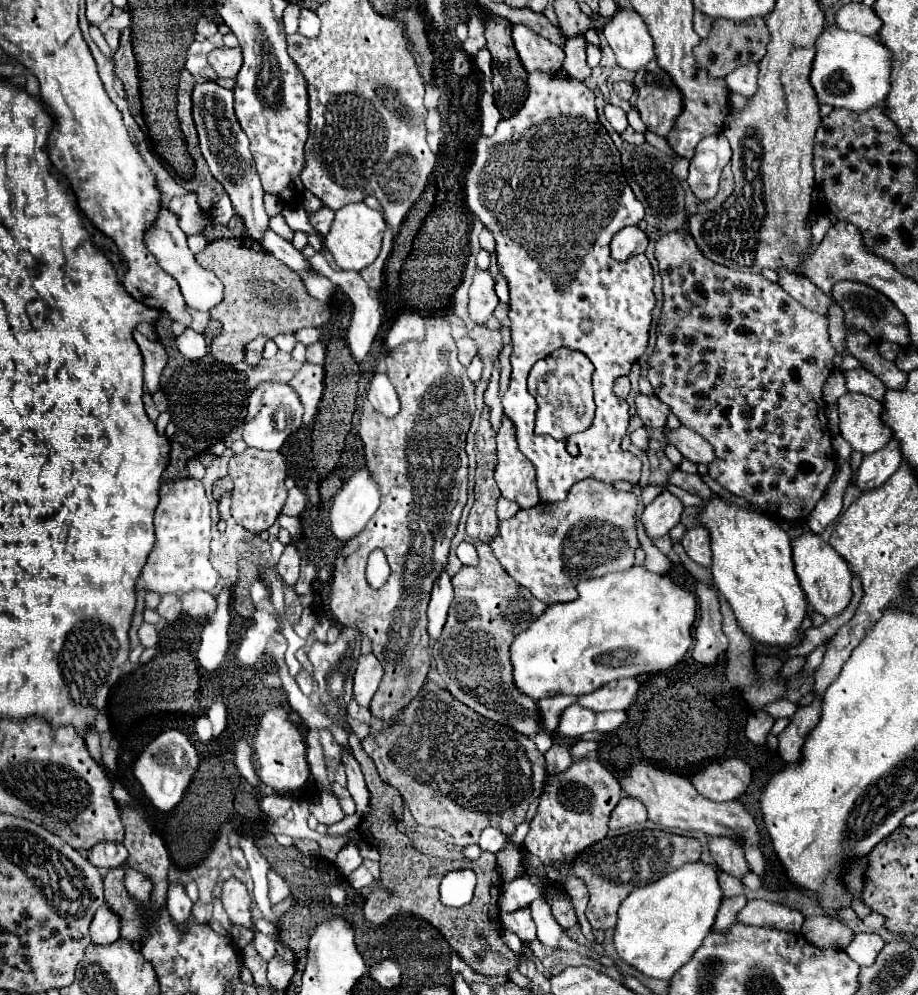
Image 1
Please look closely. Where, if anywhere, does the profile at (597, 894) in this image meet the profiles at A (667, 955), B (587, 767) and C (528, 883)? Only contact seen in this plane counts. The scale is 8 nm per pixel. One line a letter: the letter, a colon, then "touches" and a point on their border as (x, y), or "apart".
A: touches (647, 884)
B: touches (584, 880)
C: apart

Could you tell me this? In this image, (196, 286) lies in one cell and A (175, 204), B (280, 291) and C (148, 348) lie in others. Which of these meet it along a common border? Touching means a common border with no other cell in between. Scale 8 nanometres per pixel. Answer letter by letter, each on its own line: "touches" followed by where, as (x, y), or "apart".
A: touches (177, 219)
B: touches (216, 276)
C: apart

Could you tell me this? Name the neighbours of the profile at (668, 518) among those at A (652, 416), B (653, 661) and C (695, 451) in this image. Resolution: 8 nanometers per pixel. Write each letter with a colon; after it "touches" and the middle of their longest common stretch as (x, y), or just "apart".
A: apart
B: apart
C: apart

